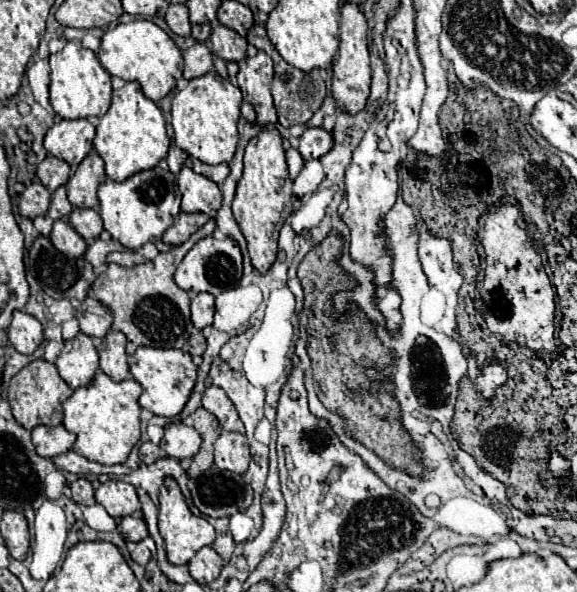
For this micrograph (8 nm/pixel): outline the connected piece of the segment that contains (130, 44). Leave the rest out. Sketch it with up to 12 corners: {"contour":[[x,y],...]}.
{"contour":[[153,21],[101,37],[103,69],[151,101],[183,77],[183,57]]}

